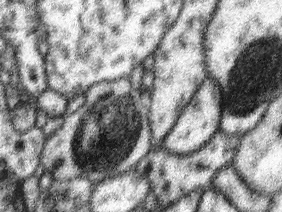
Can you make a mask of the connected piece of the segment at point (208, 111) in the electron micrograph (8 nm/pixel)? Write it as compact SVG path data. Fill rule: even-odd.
M206 78L195 91L188 105L181 111L176 125L163 139L161 149L178 155L191 154L198 151L207 141L219 131L221 120L221 89L215 79Z

